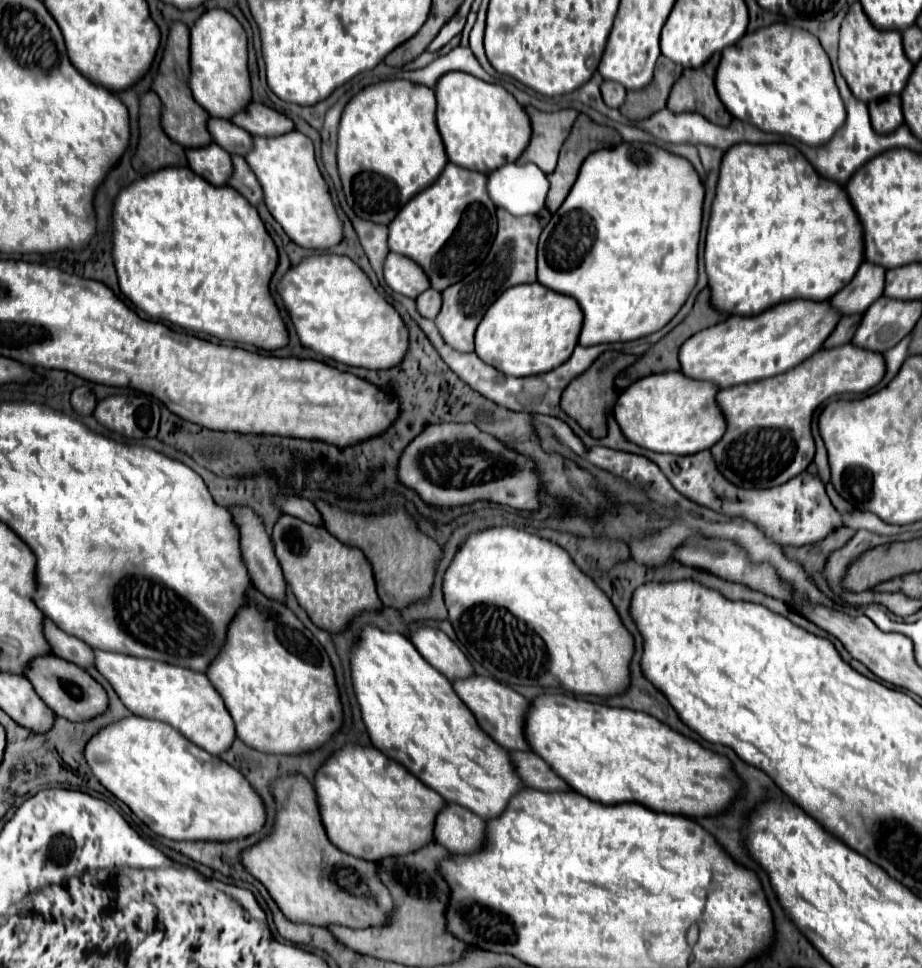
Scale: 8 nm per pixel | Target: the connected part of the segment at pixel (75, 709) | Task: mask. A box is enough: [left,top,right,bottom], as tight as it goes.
[24,655,108,719]

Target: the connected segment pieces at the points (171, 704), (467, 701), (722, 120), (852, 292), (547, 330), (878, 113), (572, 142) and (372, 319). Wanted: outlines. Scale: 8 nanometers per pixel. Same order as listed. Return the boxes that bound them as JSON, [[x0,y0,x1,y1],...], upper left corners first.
[[94,649,236,755],[452,675,528,749],[668,53,732,127],[830,261,884,317],[476,283,582,375],[870,95,902,135],[546,115,620,213],[276,253,408,369]]

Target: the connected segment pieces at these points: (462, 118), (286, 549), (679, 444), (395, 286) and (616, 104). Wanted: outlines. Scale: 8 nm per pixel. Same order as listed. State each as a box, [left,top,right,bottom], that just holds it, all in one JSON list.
[[436,73,528,173],[272,515,382,633],[612,371,724,455],[384,253,430,299],[602,81,626,109]]

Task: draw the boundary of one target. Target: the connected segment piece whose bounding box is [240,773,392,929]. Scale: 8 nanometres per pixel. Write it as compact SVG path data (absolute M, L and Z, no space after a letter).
M300 773L278 777L272 783L272 797L276 803L276 825L266 839L244 849L240 853L240 861L244 869L268 889L280 911L294 919L294 923L312 923L320 927L336 923L352 929L364 929L384 923L386 915L392 911L392 897L388 895L388 889L376 879L376 867L372 867L370 861L356 859L330 843L320 823L320 813L316 811L316 795L308 779Z

